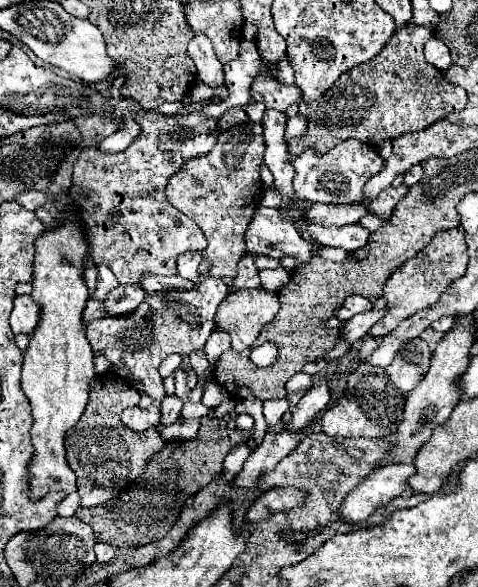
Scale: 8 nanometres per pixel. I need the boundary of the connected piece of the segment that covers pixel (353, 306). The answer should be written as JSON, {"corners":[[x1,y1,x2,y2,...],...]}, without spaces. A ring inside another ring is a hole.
{"corners":[[350,295,344,299,344,305,336,311,336,317,342,319,342,321,348,321,350,317,358,315,358,313,364,313,364,311,370,311,372,309,372,303,362,297,362,295]]}

